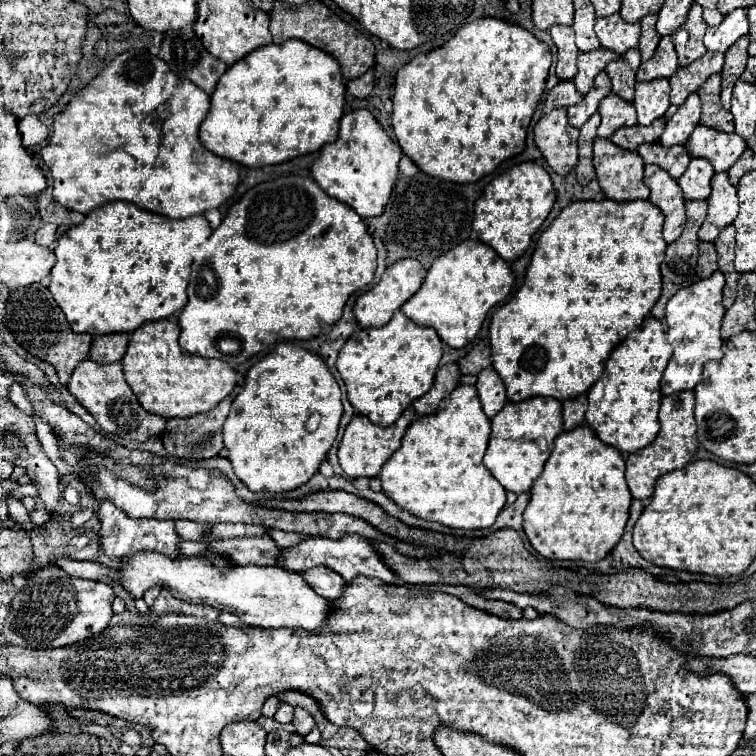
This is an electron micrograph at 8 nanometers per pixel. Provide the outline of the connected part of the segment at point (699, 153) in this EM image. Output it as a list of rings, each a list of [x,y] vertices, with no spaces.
[[[698,126],[686,142],[686,150],[690,156],[708,160],[716,172],[726,172],[742,156],[746,142],[738,134]]]

